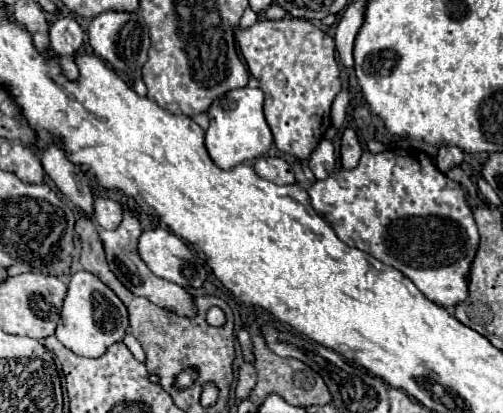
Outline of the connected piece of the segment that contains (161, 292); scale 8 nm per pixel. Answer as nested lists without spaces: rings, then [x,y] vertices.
[[[125,209],[125,217],[123,217],[119,229],[115,229],[115,231],[99,229],[99,237],[101,237],[101,241],[103,241],[107,261],[109,261],[111,271],[115,273],[115,277],[117,277],[131,293],[135,293],[135,295],[139,295],[139,297],[145,297],[145,299],[149,299],[151,303],[155,303],[155,305],[159,305],[159,307],[171,309],[171,311],[175,311],[177,315],[185,315],[185,317],[195,315],[195,305],[193,305],[191,295],[189,295],[183,287],[179,287],[179,285],[175,285],[175,283],[171,283],[171,281],[165,281],[165,279],[161,279],[161,277],[155,277],[155,275],[149,271],[149,267],[143,263],[143,259],[139,259],[137,243],[135,243],[133,239],[123,237],[123,231],[141,231],[141,225],[139,225],[137,217],[135,217],[129,209]]]

